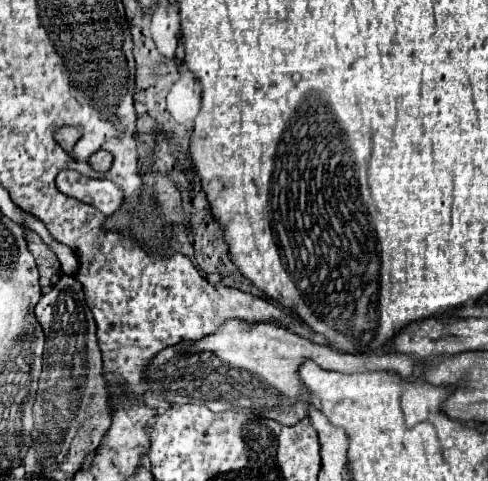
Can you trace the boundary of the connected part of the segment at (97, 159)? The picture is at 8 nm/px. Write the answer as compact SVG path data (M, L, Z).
M98 150L96 154L92 154L88 158L88 164L98 170L98 172L106 172L110 166L112 166L112 154L106 152L106 150Z

